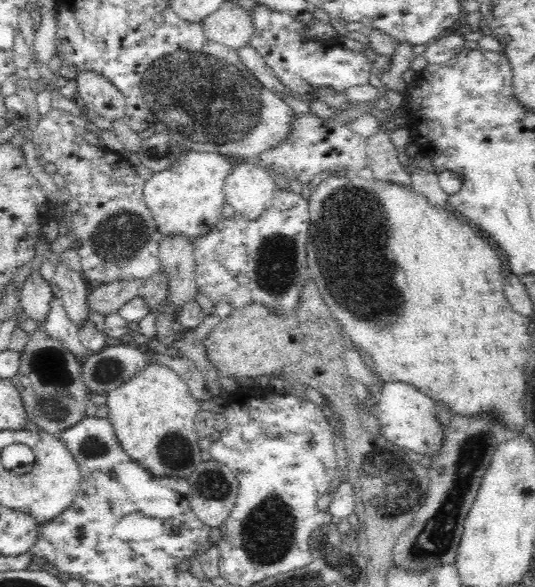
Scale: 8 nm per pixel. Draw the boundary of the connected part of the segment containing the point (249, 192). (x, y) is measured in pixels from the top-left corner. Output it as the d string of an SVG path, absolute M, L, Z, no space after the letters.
M236 160L233 168L230 168L229 174L224 182L224 195L226 203L233 206L235 213L239 214L245 220L255 220L269 208L273 200L273 194L278 186L273 181L273 176L269 171L259 168L254 164L254 160Z

